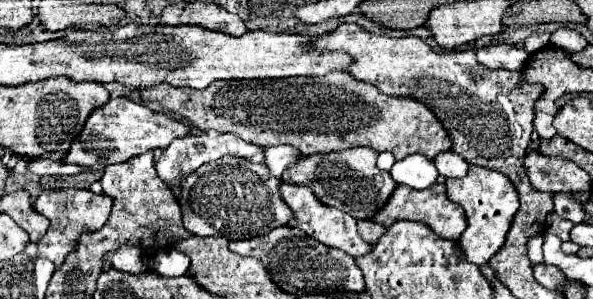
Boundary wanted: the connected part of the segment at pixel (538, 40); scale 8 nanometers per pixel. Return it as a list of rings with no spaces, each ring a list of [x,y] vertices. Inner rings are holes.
[[[533,34],[525,40],[525,50],[527,52],[537,52],[549,44],[549,34]]]

